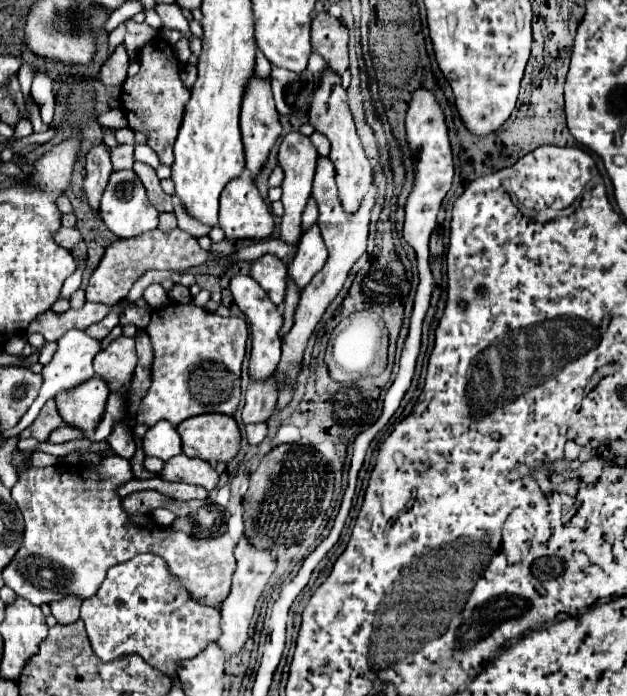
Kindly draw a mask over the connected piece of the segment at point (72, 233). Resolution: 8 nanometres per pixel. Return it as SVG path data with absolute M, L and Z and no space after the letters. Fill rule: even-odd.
M60 228L60 230L54 234L54 240L56 240L60 246L64 246L66 250L72 250L74 244L82 240L82 236L80 236L80 232L78 232L76 228Z

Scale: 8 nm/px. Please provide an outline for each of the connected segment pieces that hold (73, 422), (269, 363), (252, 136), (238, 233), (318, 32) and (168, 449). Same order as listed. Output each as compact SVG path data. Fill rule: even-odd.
M92 376L74 390L56 394L56 406L66 424L92 434L104 414L108 394L108 384L102 378Z
M234 276L230 290L232 290L234 302L238 304L238 308L244 312L246 320L250 322L250 334L252 334L252 352L250 352L250 366L248 366L250 380L264 382L276 372L276 366L280 362L282 350L280 350L278 332L282 326L282 316L278 308L270 302L270 298L264 294L264 290L260 290L260 286L250 276Z
M258 76L252 78L252 86L248 86L248 94L244 96L244 106L242 106L242 114L240 114L240 128L242 128L244 156L246 156L246 160L244 160L246 170L248 170L248 176L254 180L260 174L260 170L264 168L264 164L268 162L270 150L282 132L282 126L278 122L278 112L272 102L272 92L270 92L268 80L260 80Z
M234 178L228 182L228 186L222 190L220 196L220 218L218 226L224 230L228 240L266 240L274 232L274 218L270 214L270 208L262 200L258 188L254 182L248 182L246 178Z
M322 12L312 20L312 48L320 52L338 74L348 70L348 28L328 12Z
M160 420L156 426L152 426L146 432L146 436L142 438L142 446L144 446L146 456L156 456L162 460L182 454L180 434L170 422L164 422L164 420Z

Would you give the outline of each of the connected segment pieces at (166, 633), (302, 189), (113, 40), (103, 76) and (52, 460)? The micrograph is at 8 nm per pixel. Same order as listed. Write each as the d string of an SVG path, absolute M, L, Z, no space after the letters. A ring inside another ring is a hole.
M140 554L110 568L96 598L82 602L80 618L100 660L138 654L170 678L176 678L178 660L194 658L208 642L220 638L220 612L192 602L180 582L168 574L164 560L154 554Z
M290 132L290 134L284 136L284 140L280 144L280 152L278 152L278 162L280 162L280 168L286 174L286 178L282 182L284 216L280 220L280 238L286 244L296 246L302 238L302 212L304 212L304 206L306 206L308 196L312 192L312 178L314 178L314 170L316 170L316 160L318 160L318 152L312 146L308 136L304 136L300 132Z
M123 22L109 34L109 55L111 55L114 52L115 48L123 42L125 33L126 27L125 22Z
M118 46L116 52L104 62L102 70L94 78L104 86L122 86L126 80L126 70L128 70L128 56L124 46Z
M34 452L32 458L30 458L30 466L48 466L48 464L56 464L58 458L56 456L50 456L50 454L44 454L44 452Z

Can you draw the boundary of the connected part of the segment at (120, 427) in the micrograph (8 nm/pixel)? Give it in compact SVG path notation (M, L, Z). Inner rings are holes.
M124 422L116 424L114 432L112 432L110 438L108 438L108 444L110 444L110 448L114 450L116 456L126 458L126 460L130 460L130 458L134 456L134 452L136 452L136 446L134 446L132 434L130 434L130 430L126 428Z

